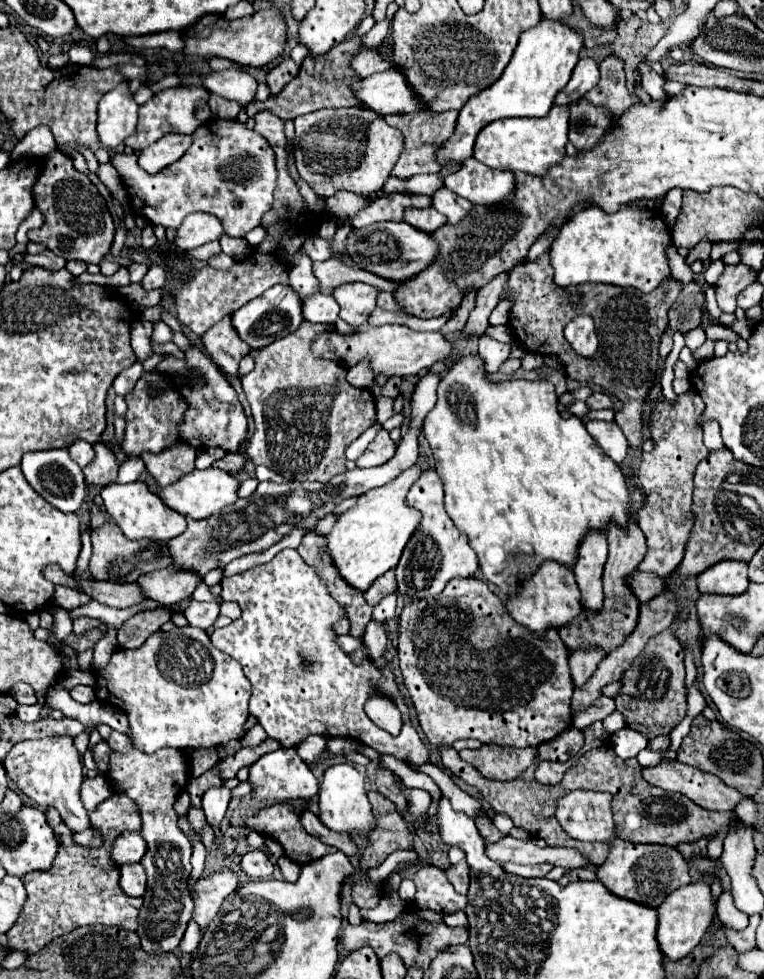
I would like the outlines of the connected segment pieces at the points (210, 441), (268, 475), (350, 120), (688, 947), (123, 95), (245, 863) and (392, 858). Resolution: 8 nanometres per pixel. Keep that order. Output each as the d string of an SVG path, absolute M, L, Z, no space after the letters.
M196 346L186 350L186 360L176 360L168 356L158 368L174 376L178 392L186 398L188 410L184 424L180 426L180 436L194 448L222 448L224 452L238 452L248 440L248 418L238 400L232 384L222 376L218 366L210 362Z
M258 465L255 467L255 477L259 482L263 481L273 481L277 483L290 482L292 480L286 480L283 476L280 476L277 472L266 468L263 465Z
M356 108L316 110L294 118L296 140L296 168L300 178L318 194L332 196L336 190L350 190L354 194L374 194L388 180L400 152L402 132L384 122L372 112Z
M700 878L698 882L686 884L686 888L674 890L664 904L658 908L658 942L660 950L664 952L666 958L670 960L680 960L688 956L702 940L702 936L710 930L712 920L714 920L714 910L716 902L710 892L710 884L706 878Z
M120 84L106 92L98 106L98 136L106 148L118 148L136 132L138 104L134 102L128 84Z
M252 850L242 856L240 868L250 878L268 878L274 870L274 864L270 862L270 858L264 850Z
M397 850L390 854L388 858L377 868L369 870L369 876L377 885L395 871L397 866L405 860L414 860L417 853L414 850Z

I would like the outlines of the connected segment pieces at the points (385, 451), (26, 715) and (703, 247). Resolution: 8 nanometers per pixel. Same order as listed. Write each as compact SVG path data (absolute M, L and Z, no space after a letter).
M380 430L378 436L368 444L366 452L356 460L358 468L370 468L370 466L380 466L386 460L390 460L390 456L394 456L396 452L396 442L390 438L388 430Z
M43 696L43 703L38 702L35 706L18 704L16 709L16 715L23 722L35 722L40 719L40 713L45 705L45 697Z
M702 240L700 244L697 244L692 250L690 250L690 254L692 254L692 262L694 260L702 259L708 260L710 257L710 252L712 248L712 243L708 240Z

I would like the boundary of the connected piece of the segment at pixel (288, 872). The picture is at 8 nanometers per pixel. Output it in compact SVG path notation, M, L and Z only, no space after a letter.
M286 856L278 858L278 866L280 866L282 874L284 874L284 880L288 880L288 882L296 882L296 880L298 880L300 866L298 866L298 864L294 864L290 858L286 858Z

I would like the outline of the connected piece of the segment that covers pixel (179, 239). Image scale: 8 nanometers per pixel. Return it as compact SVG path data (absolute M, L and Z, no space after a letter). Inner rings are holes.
M194 212L186 216L182 226L176 232L176 244L182 250L190 250L202 246L212 240L220 240L222 236L222 222L208 212Z

